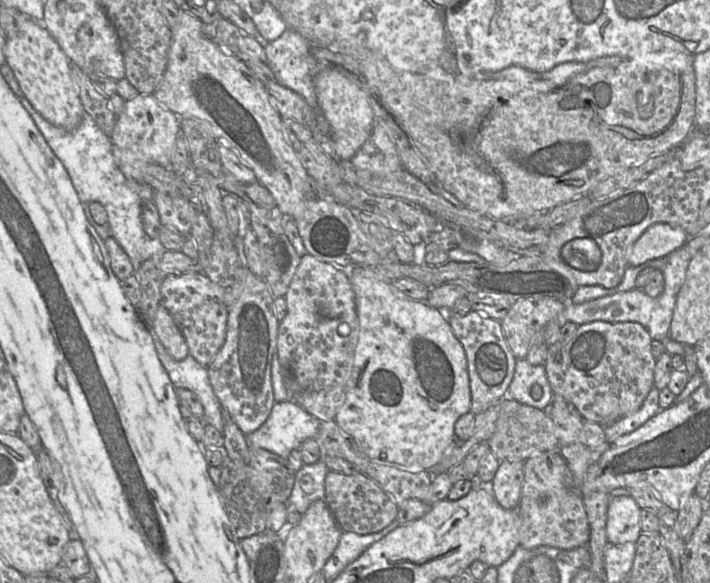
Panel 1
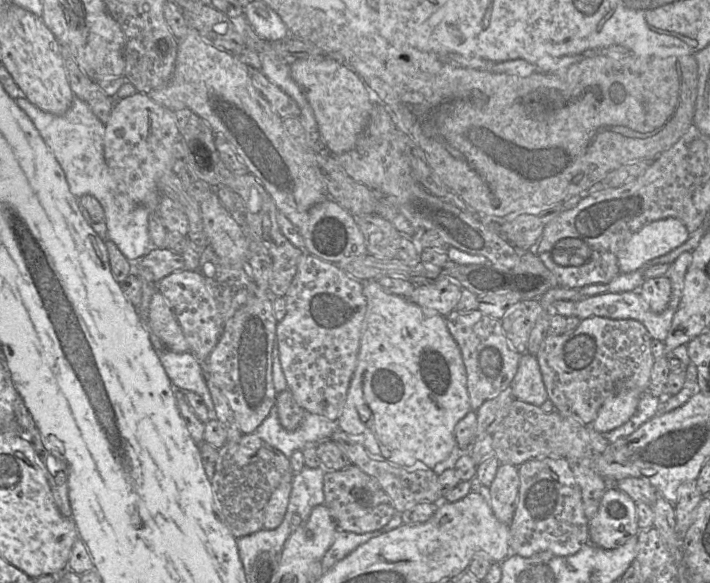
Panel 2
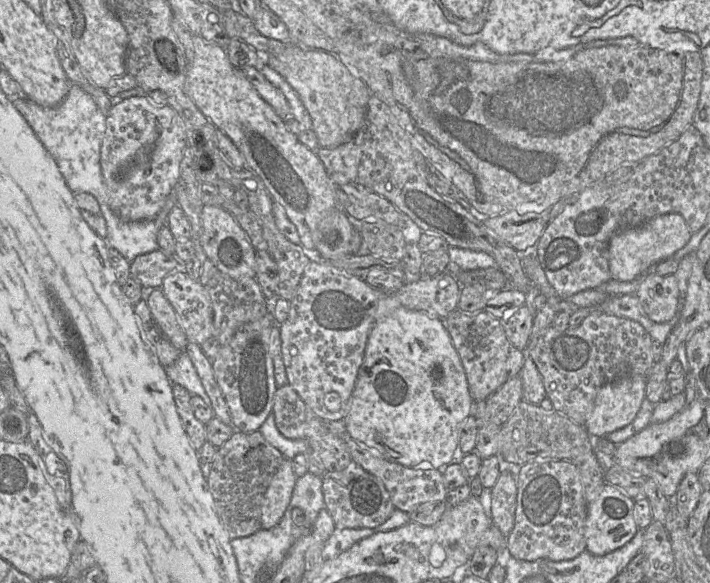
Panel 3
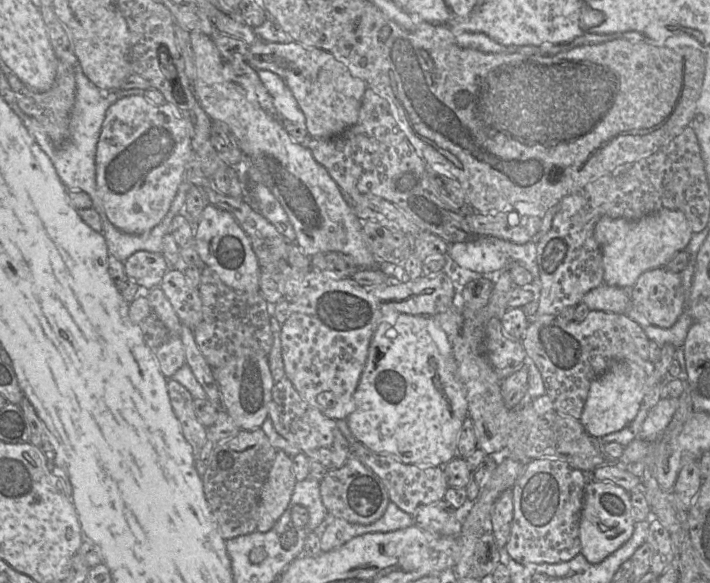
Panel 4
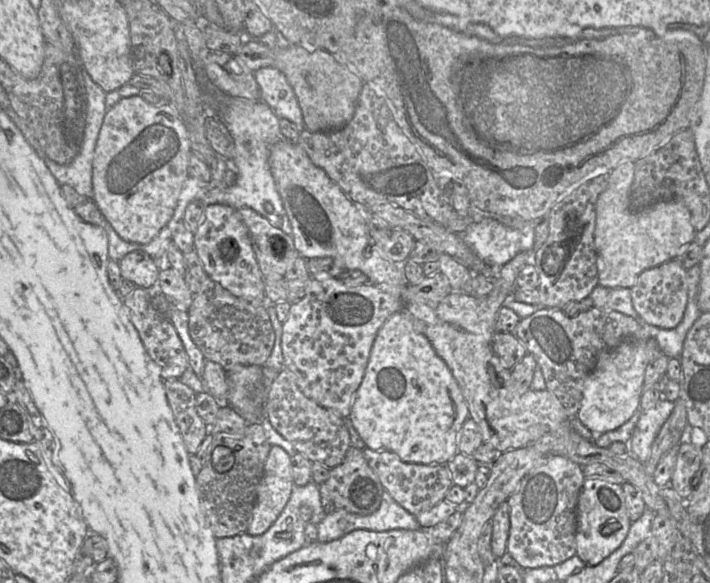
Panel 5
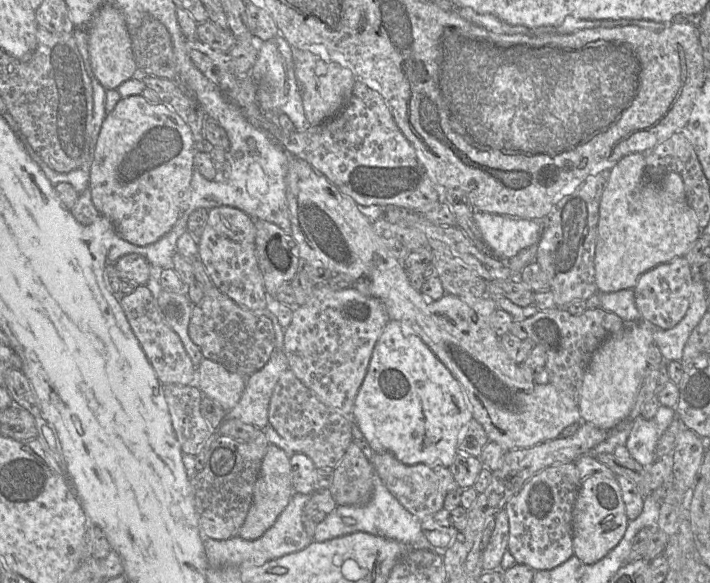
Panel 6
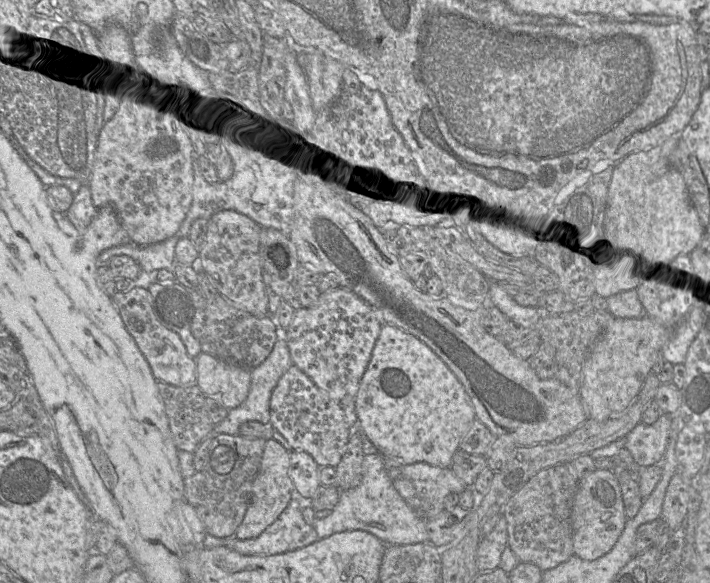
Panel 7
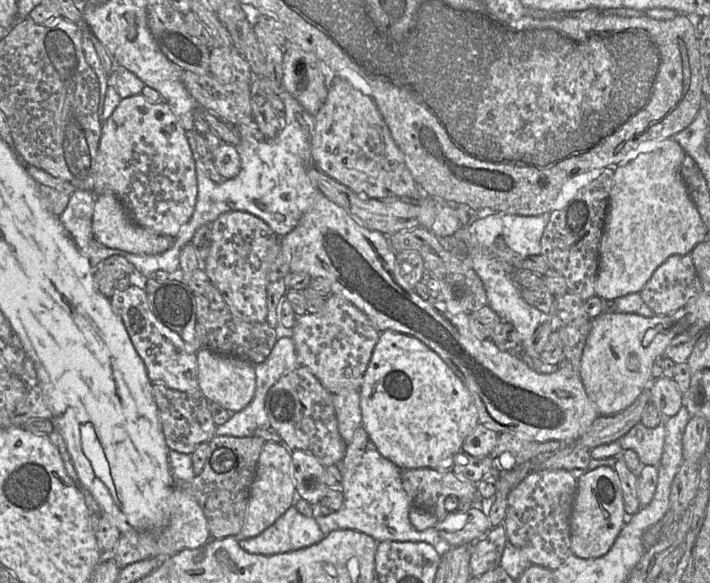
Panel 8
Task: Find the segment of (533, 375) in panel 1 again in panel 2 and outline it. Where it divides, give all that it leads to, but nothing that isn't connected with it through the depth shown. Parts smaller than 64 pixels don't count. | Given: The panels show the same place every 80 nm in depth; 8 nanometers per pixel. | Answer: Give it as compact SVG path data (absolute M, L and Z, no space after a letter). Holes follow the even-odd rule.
M528 352L521 354L511 389L516 400L535 406L540 407L548 399L541 370L535 356Z

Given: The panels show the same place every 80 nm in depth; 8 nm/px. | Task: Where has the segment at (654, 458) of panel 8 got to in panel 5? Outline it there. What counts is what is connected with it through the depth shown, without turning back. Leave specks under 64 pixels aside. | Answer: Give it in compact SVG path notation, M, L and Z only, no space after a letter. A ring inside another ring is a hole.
M663 399L654 408L641 413L628 444L629 454L641 463L649 460L653 442L674 410L674 407L675 402Z

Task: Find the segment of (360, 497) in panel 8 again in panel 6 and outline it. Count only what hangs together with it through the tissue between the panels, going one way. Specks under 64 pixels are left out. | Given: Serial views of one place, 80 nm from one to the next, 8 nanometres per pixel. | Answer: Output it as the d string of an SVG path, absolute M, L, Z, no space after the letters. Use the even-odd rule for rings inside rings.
M374 470L374 493L364 506L337 505L317 524L312 541L323 542L355 532L365 532L375 536L393 539L404 543L409 548L435 548L426 539L421 521L410 513L388 490L384 482Z

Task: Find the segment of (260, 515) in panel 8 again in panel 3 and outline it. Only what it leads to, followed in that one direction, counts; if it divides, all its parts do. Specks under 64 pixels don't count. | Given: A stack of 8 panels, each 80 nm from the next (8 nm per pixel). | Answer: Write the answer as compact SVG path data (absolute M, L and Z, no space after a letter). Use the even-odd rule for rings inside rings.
M284 458L263 496L261 529L270 529L280 522L290 502L296 479L292 461Z

